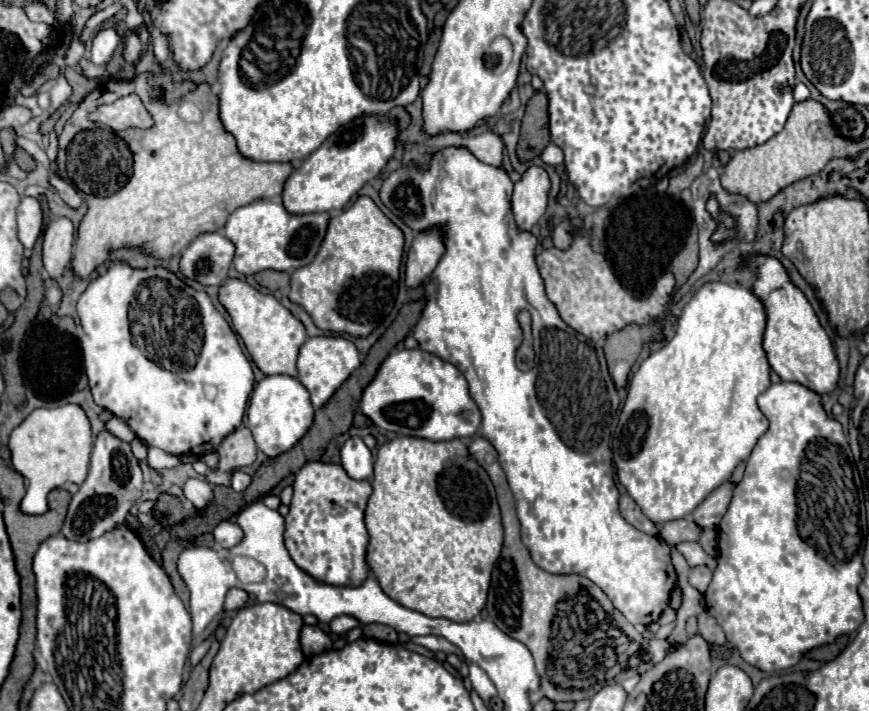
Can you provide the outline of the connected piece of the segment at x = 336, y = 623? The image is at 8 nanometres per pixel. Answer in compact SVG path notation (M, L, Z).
M338 616L330 622L330 628L336 634L344 634L344 632L356 628L356 626L360 626L360 622L352 616Z

